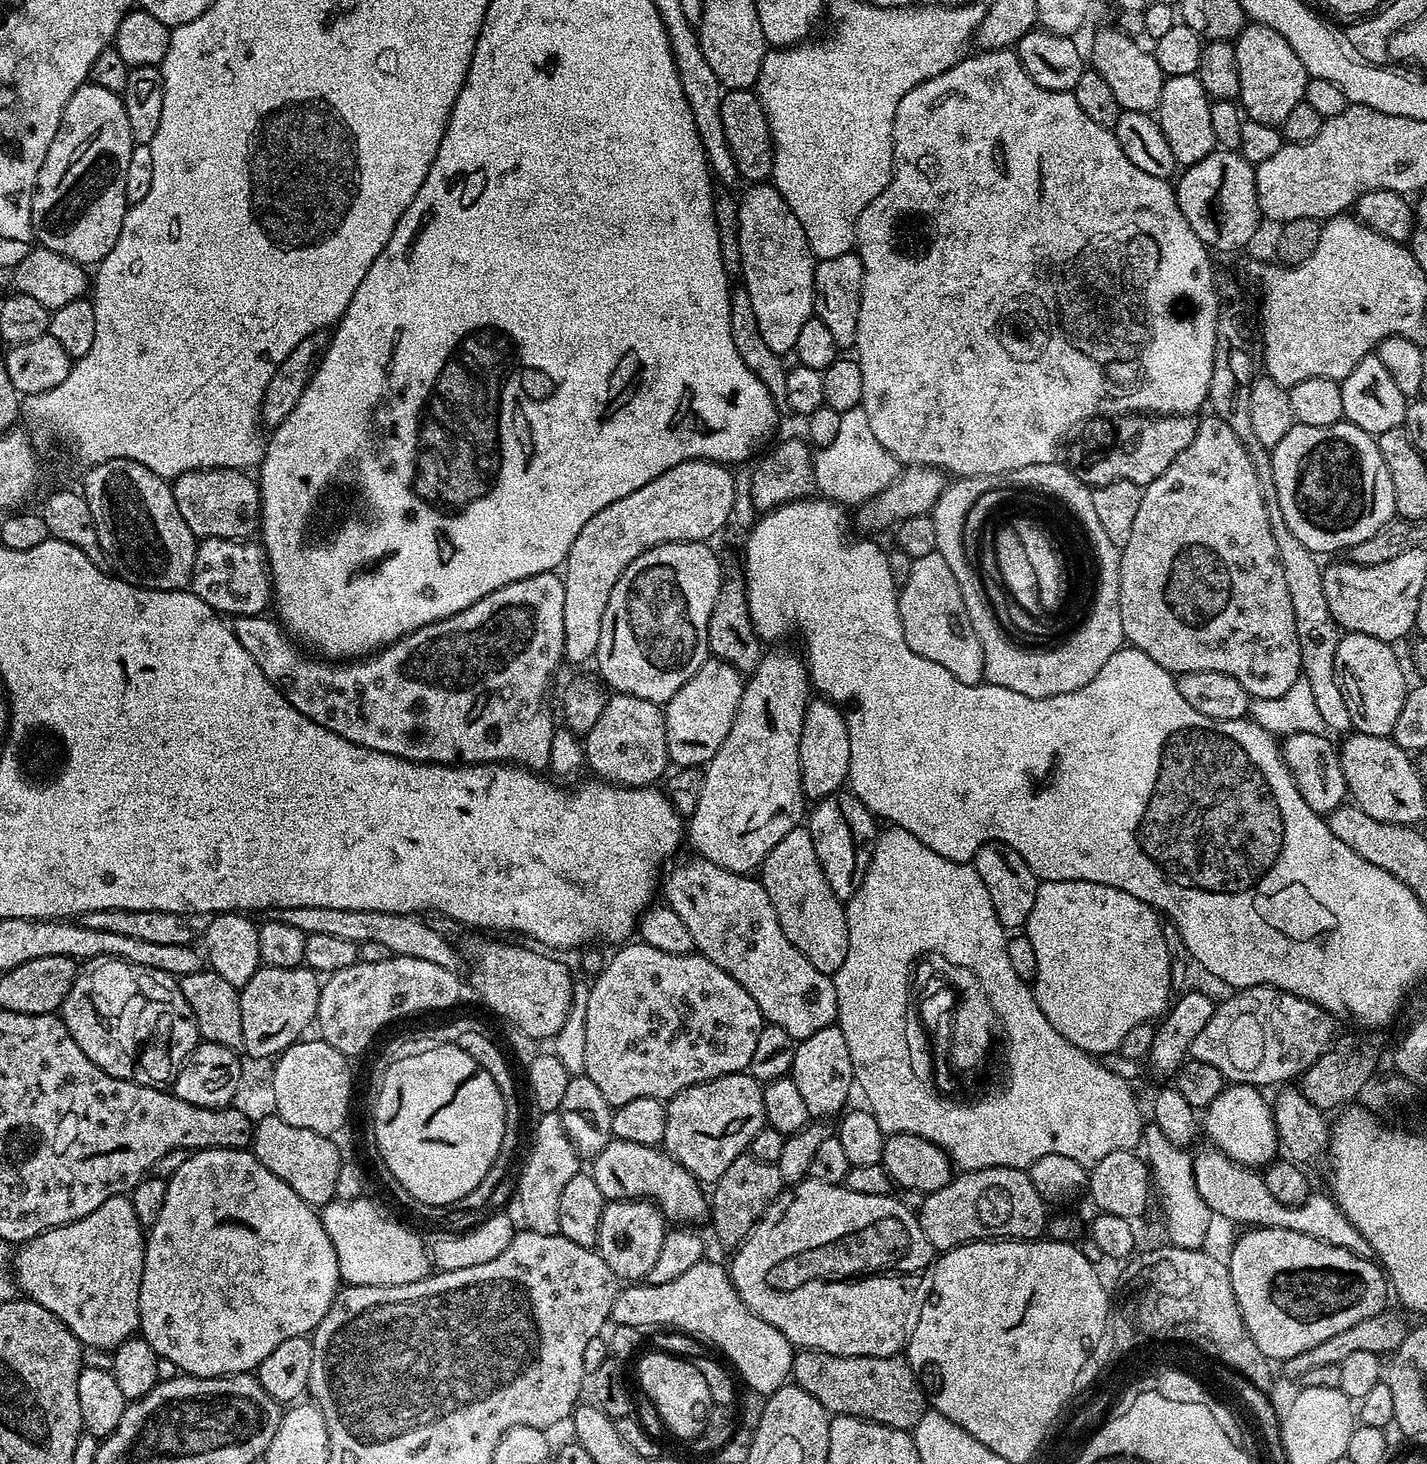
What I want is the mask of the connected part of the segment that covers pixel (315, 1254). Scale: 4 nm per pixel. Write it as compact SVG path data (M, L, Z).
M206 1148L189 1155L182 1166L168 1180L166 1202L162 1202L162 1214L150 1225L144 1245L144 1265L142 1266L142 1286L138 1290L138 1310L140 1311L139 1331L146 1343L155 1350L161 1361L187 1374L192 1378L210 1380L217 1376L239 1376L259 1369L260 1364L282 1342L288 1338L308 1336L326 1318L336 1300L336 1294L342 1287L338 1254L334 1250L334 1242L330 1242L330 1234L326 1234L321 1213L313 1205L308 1204L278 1174L266 1170L262 1162L252 1155L251 1151L239 1148Z

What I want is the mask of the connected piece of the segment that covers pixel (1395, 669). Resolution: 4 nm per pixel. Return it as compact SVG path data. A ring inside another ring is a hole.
M1348 632L1341 635L1338 650L1334 654L1334 670L1336 680L1342 690L1342 698L1346 698L1346 710L1350 710L1352 728L1362 734L1391 737L1394 726L1398 722L1398 714L1402 714L1402 702L1406 702L1410 684L1404 681L1404 668L1396 657L1396 652L1387 640L1379 640L1370 634Z

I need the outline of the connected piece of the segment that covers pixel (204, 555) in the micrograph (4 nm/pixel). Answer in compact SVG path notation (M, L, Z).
M203 538L196 545L196 557L192 567L190 591L214 611L229 617L259 616L265 611L264 595L270 592L270 576L266 571L263 549L252 542Z

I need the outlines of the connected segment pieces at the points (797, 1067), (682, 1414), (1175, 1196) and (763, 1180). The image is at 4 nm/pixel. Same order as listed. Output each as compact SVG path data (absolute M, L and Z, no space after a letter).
M838 1026L818 1030L818 1034L810 1034L810 1038L797 1043L790 1079L801 1092L809 1117L828 1118L824 1116L832 1115L835 1117L845 1107L850 1084L854 1077L850 1050Z
M648 1352L640 1360L640 1388L656 1407L659 1423L665 1424L676 1436L692 1442L703 1430L714 1405L706 1379L695 1368L691 1359L671 1356L668 1352Z
M1157 1135L1156 1140L1152 1140L1148 1144L1148 1152L1146 1151L1146 1160L1150 1165L1155 1187L1160 1192L1160 1204L1164 1207L1164 1224L1168 1227L1168 1236L1173 1245L1177 1248L1200 1248L1203 1245L1204 1235L1208 1232L1208 1223L1214 1220L1214 1214L1206 1206L1204 1195L1200 1193L1200 1188L1196 1184L1194 1178L1194 1170L1192 1169L1193 1153L1185 1150L1179 1144L1171 1144L1168 1139L1162 1135Z
M750 1154L734 1158L734 1162L726 1166L726 1174L722 1174L722 1178L718 1178L710 1188L710 1221L717 1242L727 1250L739 1248L784 1187L784 1179L775 1163L762 1162Z

